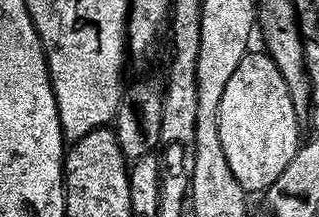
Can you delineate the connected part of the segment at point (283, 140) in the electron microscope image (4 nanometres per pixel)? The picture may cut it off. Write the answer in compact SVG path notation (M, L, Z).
M250 52L243 60L239 60L239 68L235 68L231 80L227 80L227 88L223 88L223 100L219 100L219 140L223 140L223 153L227 156L227 164L231 164L235 180L239 180L239 184L246 192L253 190L264 192L268 189L296 156L299 147L297 140L299 119L291 104L287 84L268 53L260 53Z

